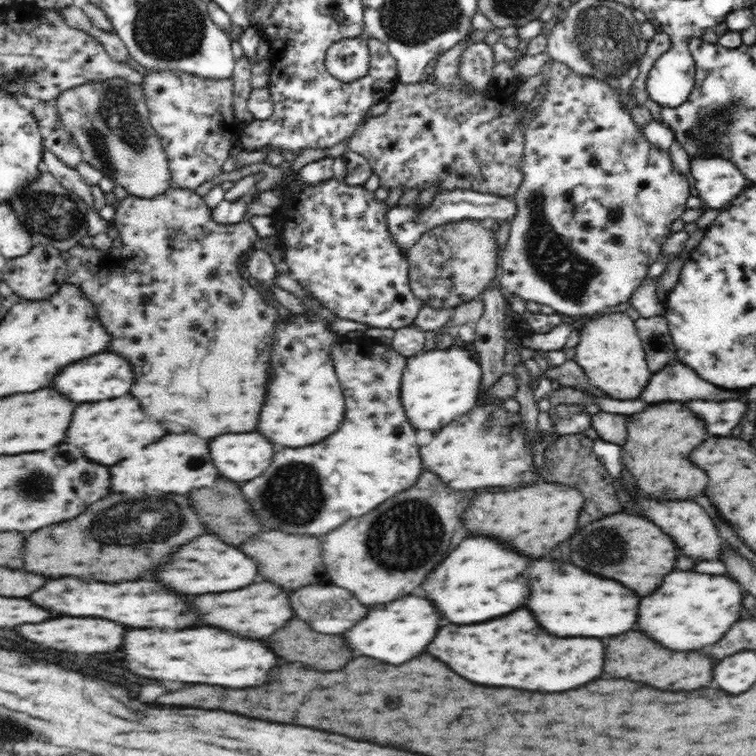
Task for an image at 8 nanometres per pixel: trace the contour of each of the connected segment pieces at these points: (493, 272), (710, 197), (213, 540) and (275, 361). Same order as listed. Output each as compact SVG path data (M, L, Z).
M464 220L435 226L407 250L412 292L426 305L436 308L453 309L472 302L496 280L502 250L488 222Z
M698 155L690 158L689 163L689 171L694 178L694 186L698 190L698 197L712 209L720 209L731 203L744 190L744 187L750 186L743 174L736 168L736 165L728 159Z
M206 534L192 544L184 546L176 556L174 564L164 568L158 576L160 582L166 586L182 592L182 594L220 594L220 592L232 592L236 588L246 588L248 584L256 582L256 560L248 558L240 548L234 548L230 544L224 544L218 536Z
M316 316L312 322L298 320L294 326L276 328L270 368L276 372L260 422L260 432L272 442L288 448L318 444L344 422L344 393L332 364L332 342L334 336L324 330L324 322Z

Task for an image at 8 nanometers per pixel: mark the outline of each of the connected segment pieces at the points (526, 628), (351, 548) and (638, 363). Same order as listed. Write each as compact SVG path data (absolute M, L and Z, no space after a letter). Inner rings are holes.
M528 608L516 610L510 616L470 626L444 626L432 646L432 656L448 664L454 672L482 686L510 686L532 692L568 692L604 672L604 642L596 638L558 638L544 632Z
M424 472L422 478L418 480L416 488L402 492L402 494L394 496L392 500L386 500L384 504L380 504L380 508L372 510L370 514L362 516L360 520L348 520L348 524L342 524L340 528L336 528L328 536L324 536L322 558L324 558L324 566L328 570L330 580L334 584L354 592L354 596L362 604L368 604L368 606L370 604L388 604L392 600L398 600L400 596L410 594L416 586L420 586L424 582L424 576L428 576L428 572L432 568L436 568L436 564L440 564L444 554L448 554L454 530L458 526L456 506L458 506L458 502L456 502L452 488L444 488L444 484L440 484L440 480L436 480L436 476L432 476L432 472ZM424 518L428 524L444 524L444 526L416 528L416 526L422 526ZM386 530L400 530L400 532L392 534L392 540L386 540Z
M626 313L605 315L584 323L579 330L573 361L585 372L594 387L618 400L638 398L652 376L648 370L642 336Z

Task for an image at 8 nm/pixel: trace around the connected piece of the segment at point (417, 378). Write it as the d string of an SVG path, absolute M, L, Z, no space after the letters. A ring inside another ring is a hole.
M453 344L445 349L430 346L422 354L407 360L402 376L400 402L408 422L417 430L434 432L466 415L470 409L479 406L477 394L481 380L481 366L471 349Z

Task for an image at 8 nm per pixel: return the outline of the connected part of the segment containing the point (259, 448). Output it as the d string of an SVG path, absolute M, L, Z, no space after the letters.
M258 432L224 434L214 438L210 446L220 472L236 482L248 482L266 472L276 454L274 444Z

